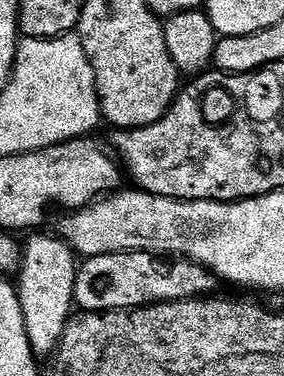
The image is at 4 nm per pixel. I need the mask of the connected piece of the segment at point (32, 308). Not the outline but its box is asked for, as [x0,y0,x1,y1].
[16,234,79,358]

